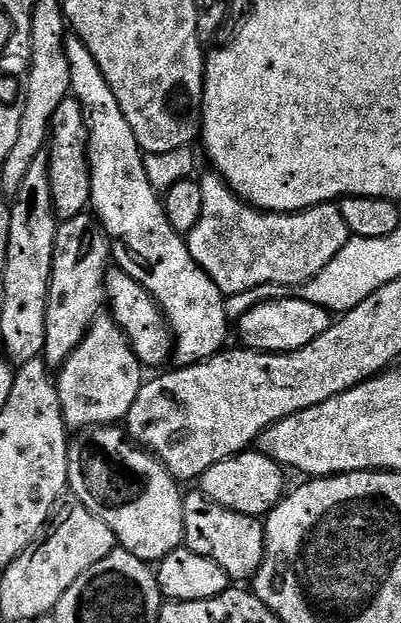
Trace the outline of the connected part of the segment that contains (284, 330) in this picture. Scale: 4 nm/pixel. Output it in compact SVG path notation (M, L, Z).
M285 296L282 299L271 300L247 311L236 322L239 343L247 351L288 353L305 348L315 338L321 337L334 323L332 314L328 309L314 306L299 296Z

